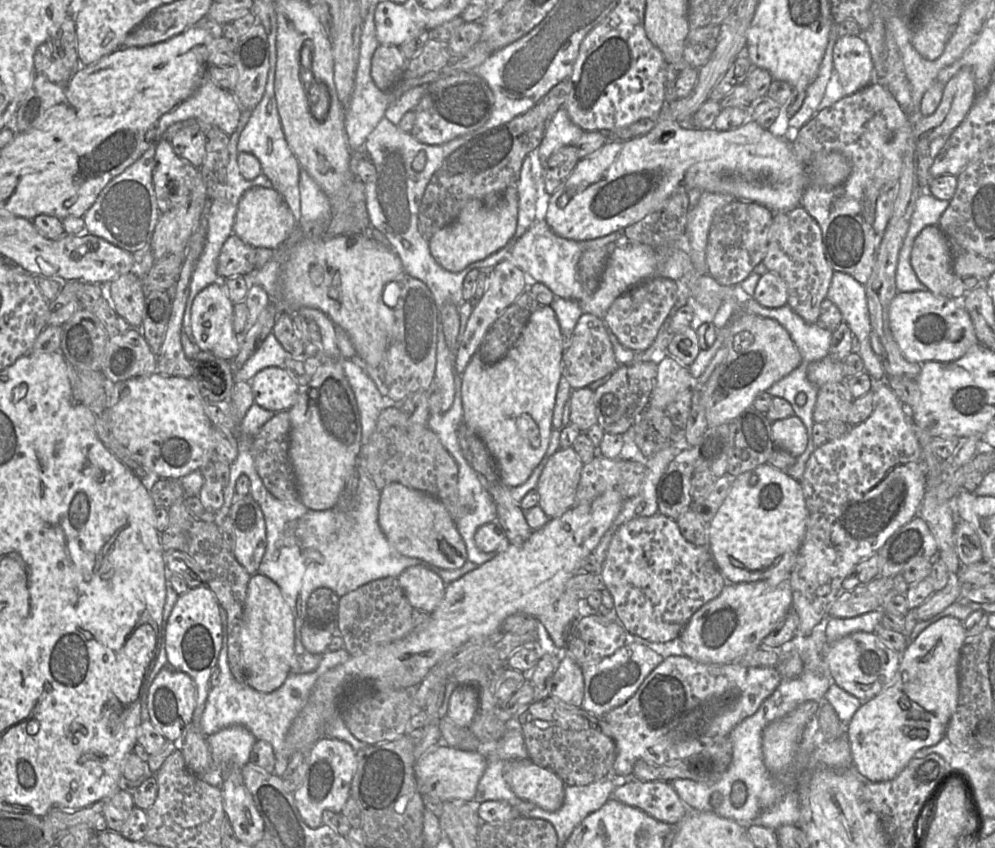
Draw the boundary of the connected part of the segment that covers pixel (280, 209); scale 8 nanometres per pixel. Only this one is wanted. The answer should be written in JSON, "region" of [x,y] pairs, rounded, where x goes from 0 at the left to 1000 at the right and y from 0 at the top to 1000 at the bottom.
{"region":[[[253,221],[241,233],[234,265],[234,276],[253,291],[277,295],[283,290],[299,268],[299,261],[275,222]]]}

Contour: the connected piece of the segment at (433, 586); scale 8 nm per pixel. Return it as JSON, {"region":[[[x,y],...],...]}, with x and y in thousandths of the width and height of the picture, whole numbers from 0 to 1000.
{"region":[[[411,669],[399,684],[414,717],[431,724],[440,716],[447,700],[446,685],[431,669]]]}

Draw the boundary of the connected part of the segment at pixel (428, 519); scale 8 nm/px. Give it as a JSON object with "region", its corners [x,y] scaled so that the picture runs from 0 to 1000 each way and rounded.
{"region":[[[399,568],[390,571],[383,578],[380,617],[391,640],[405,656],[422,659],[438,670],[453,672],[464,669],[469,662],[467,640],[452,605],[443,591],[429,581]]]}

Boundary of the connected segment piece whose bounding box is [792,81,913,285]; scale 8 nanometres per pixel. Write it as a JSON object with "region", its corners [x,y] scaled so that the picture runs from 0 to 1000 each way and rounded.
{"region":[[[876,96],[872,101],[819,133],[803,152],[796,169],[800,184],[810,195],[815,185],[825,177],[842,178],[853,189],[855,204],[849,215],[840,221],[814,216],[807,228],[805,242],[825,269],[830,305],[836,317],[853,323],[867,336],[875,324],[886,279],[896,252],[908,197],[908,184],[916,159],[918,147],[912,132],[885,97]]]}

